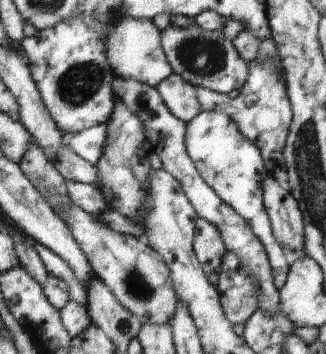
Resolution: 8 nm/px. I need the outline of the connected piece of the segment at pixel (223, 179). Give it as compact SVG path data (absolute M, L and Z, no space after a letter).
M202 110L186 122L185 146L202 179L236 213L245 219L267 253L274 285L279 291L289 275L289 265L282 246L271 230L271 223L262 201L263 181L269 176L261 151L240 133L233 119L221 111Z

